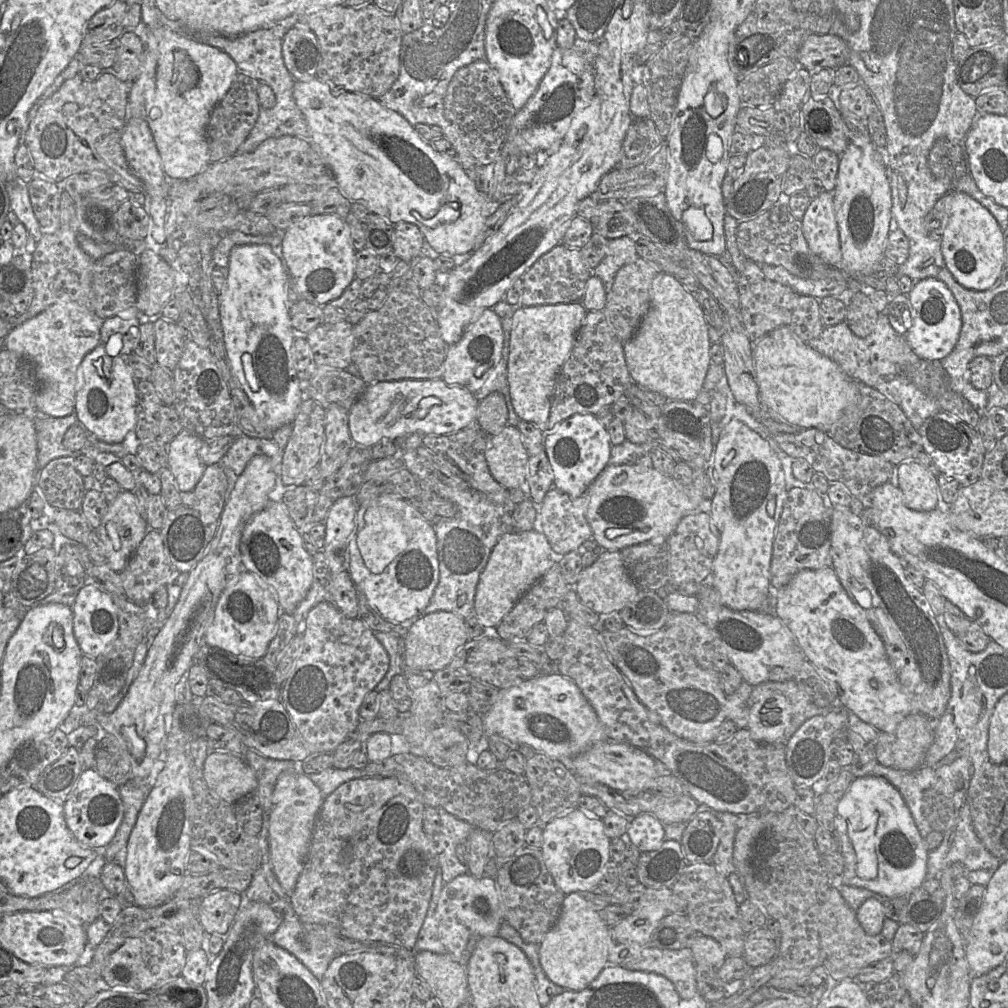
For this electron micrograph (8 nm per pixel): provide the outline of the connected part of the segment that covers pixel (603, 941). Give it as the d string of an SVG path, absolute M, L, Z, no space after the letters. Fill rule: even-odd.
M579 892L565 895L555 925L539 944L539 961L545 975L566 990L585 988L609 964L608 931L602 914L589 905L585 895Z

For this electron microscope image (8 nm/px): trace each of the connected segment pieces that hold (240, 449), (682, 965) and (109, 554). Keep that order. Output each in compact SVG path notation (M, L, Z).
M237 435L219 464L224 469L233 471L239 477L249 461L261 454L270 457L275 472L281 476L283 450L272 439Z
M646 946L620 966L664 976L673 983L681 999L692 999L698 993L695 962L690 948L667 950Z
M123 490L118 497L109 503L96 532L105 546L107 563L114 571L122 573L128 560L149 530L147 520L138 512L137 501L132 491Z

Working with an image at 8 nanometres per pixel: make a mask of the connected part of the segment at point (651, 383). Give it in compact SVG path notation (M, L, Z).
M659 272L651 285L650 307L634 336L624 343L624 356L632 381L645 390L655 391L668 400L694 402L711 364L708 324L695 298L674 275Z

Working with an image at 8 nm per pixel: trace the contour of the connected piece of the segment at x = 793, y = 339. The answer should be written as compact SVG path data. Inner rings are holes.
M789 326L776 328L755 342L753 365L762 405L766 405L793 425L815 428L823 432L828 432L848 405L856 399L858 384L862 383L847 376L836 362L803 342Z

